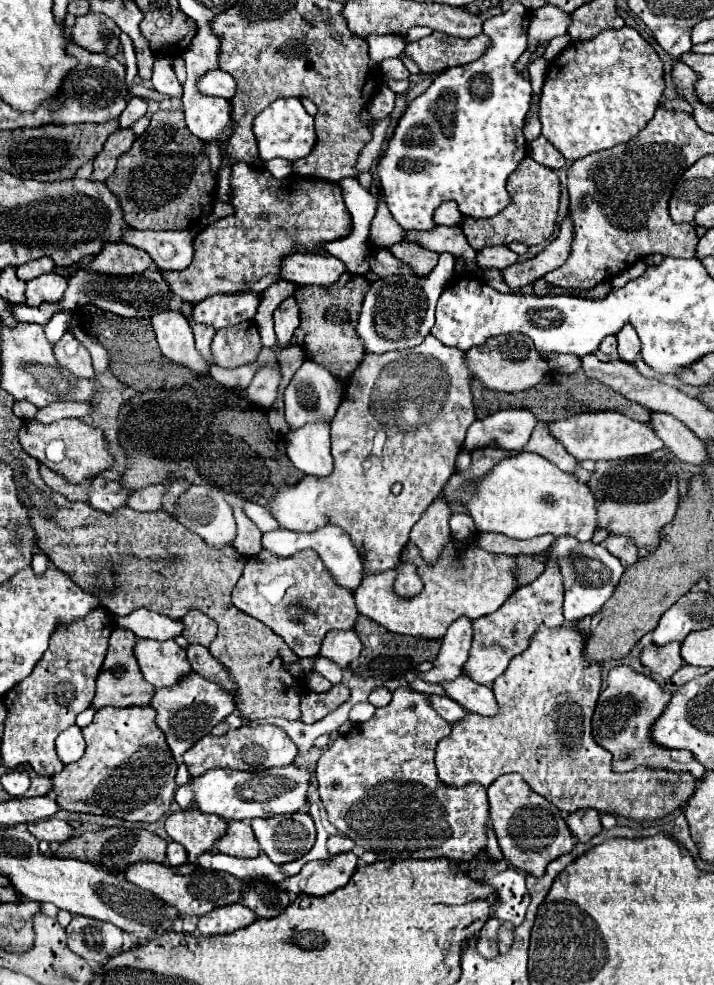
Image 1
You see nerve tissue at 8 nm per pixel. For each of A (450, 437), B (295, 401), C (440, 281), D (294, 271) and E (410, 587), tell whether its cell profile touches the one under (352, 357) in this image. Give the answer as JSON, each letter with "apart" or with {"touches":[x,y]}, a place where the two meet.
{"A":{"touches":[355,369]},"B":{"touches":[324,368]},"C":{"touches":[358,317]},"D":{"touches":[323,284]},"E":"apart"}

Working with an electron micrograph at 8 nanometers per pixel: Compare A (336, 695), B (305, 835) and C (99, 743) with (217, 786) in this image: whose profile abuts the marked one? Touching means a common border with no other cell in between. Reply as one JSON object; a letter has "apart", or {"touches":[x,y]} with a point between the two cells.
{"A":"apart","B":{"touches":[277,813]},"C":{"touches":[175,794]}}

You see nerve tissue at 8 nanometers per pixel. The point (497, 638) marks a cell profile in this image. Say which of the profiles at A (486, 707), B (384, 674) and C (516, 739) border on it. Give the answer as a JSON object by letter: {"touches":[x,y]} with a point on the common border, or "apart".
{"A":{"touches":[475,680]},"B":"apart","C":{"touches":[525,648]}}

